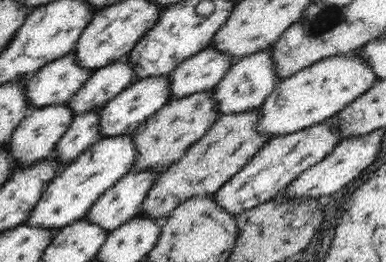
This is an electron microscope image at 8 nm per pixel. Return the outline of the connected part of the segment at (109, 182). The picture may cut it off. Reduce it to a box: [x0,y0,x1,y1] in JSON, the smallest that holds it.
[26,133,138,230]

